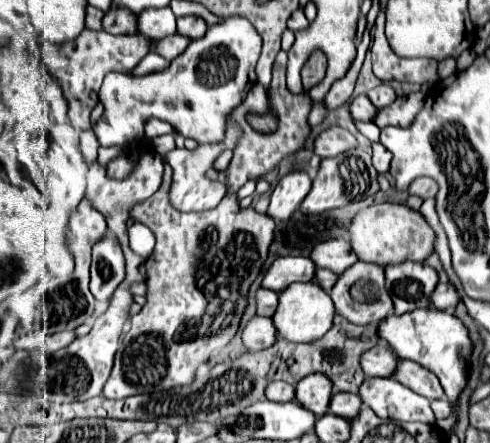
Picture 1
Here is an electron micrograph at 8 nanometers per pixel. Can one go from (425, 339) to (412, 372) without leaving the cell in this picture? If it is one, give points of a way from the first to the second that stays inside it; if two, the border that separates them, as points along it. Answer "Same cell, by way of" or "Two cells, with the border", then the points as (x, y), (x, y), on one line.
Two cells, with the border (398, 358), (407, 359), (419, 363), (422, 367), (429, 369), (440, 380), (442, 389), (444, 389), (445, 398)

